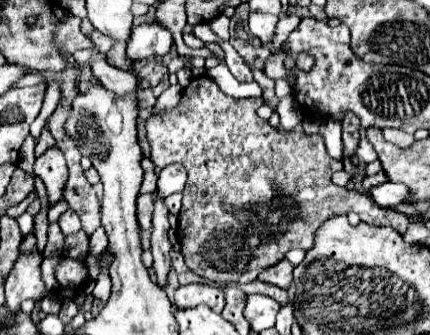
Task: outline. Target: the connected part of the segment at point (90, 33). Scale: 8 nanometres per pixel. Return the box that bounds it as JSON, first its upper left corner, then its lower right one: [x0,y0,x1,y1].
[82,19,112,55]

